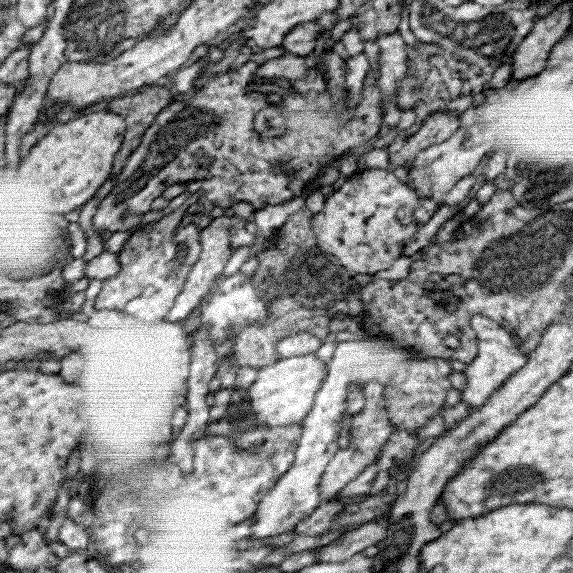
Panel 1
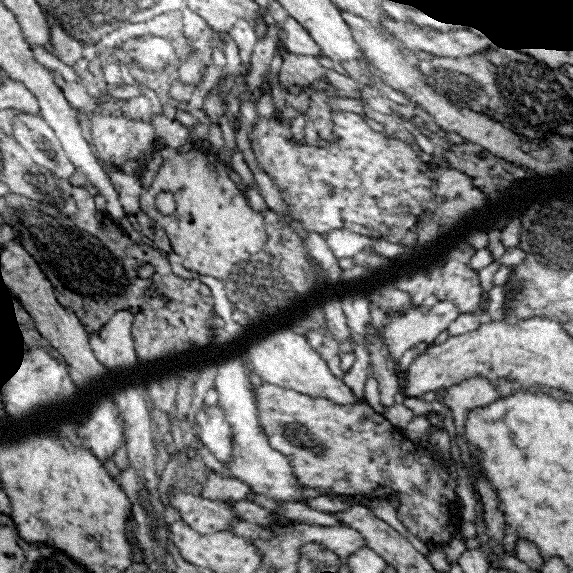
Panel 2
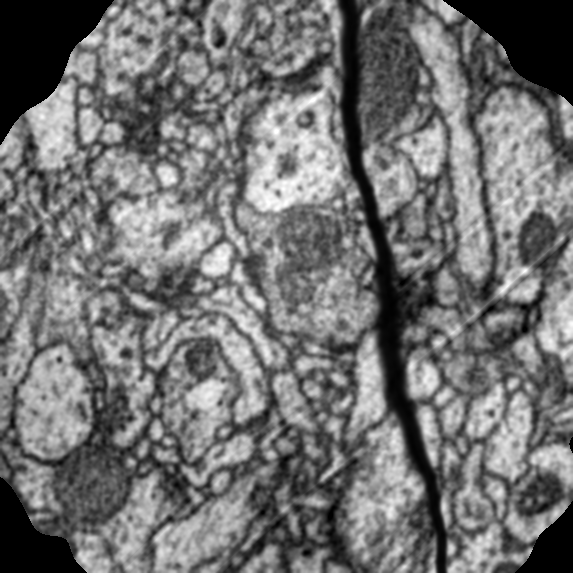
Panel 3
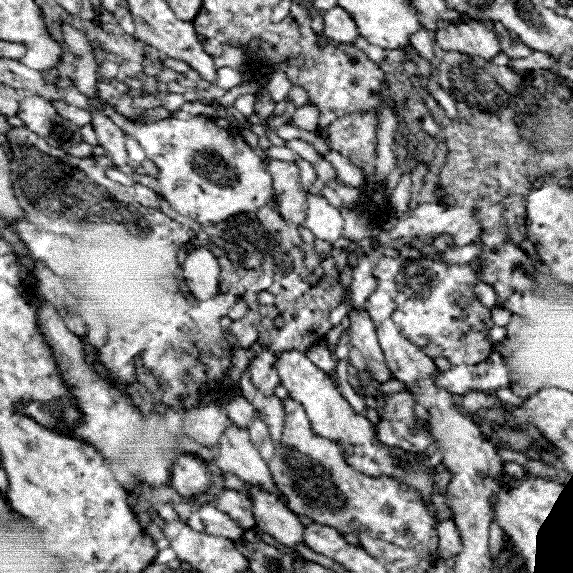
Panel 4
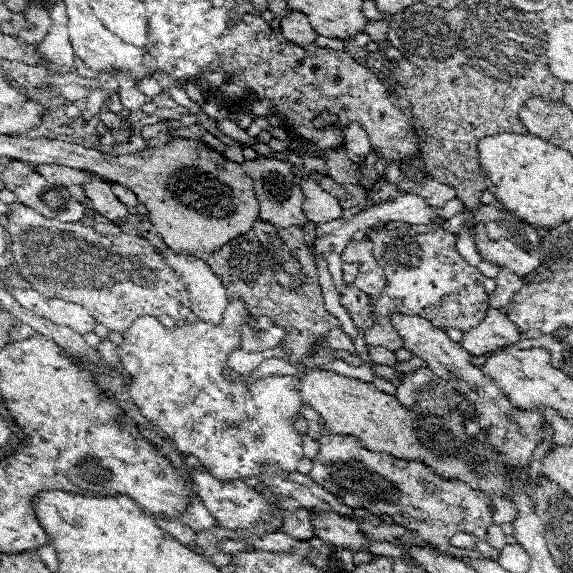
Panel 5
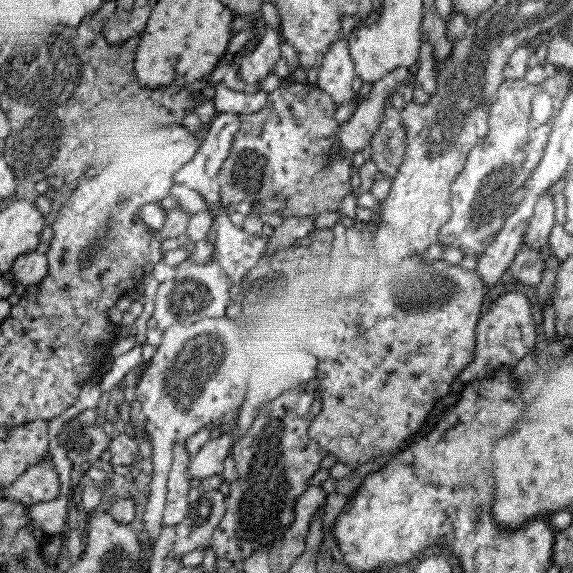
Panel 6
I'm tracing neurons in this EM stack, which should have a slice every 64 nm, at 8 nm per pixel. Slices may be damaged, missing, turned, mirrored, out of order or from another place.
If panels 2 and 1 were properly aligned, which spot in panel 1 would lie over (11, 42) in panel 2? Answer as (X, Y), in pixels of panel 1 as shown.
(557, 64)

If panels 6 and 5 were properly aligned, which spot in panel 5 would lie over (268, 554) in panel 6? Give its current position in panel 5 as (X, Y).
(19, 270)

